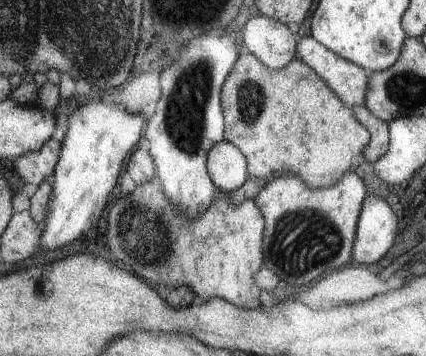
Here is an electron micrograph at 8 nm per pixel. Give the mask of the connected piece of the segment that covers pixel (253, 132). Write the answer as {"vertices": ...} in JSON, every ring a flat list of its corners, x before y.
{"vertices":[[240,53,232,68,228,71,225,82,221,84,221,111,224,113,224,141,233,144,241,150,247,162,248,177,264,179,266,182,280,177,280,174,294,174,294,176,302,178,302,182,311,189,332,187,349,170,352,156,361,154,371,138,369,129,361,122,356,122,357,117,352,116,350,108,346,108,333,89,314,72,313,68,304,64,299,58,291,60,290,64,285,64,280,70,271,70,266,65,263,65,253,54]]}

